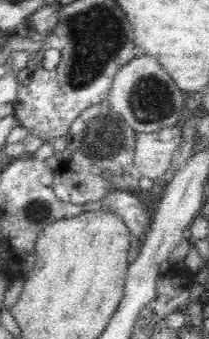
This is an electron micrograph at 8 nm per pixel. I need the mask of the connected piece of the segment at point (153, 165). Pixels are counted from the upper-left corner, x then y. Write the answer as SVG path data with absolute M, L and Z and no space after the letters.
M180 126L162 128L154 133L137 134L134 166L142 177L158 180L166 174L182 134Z

